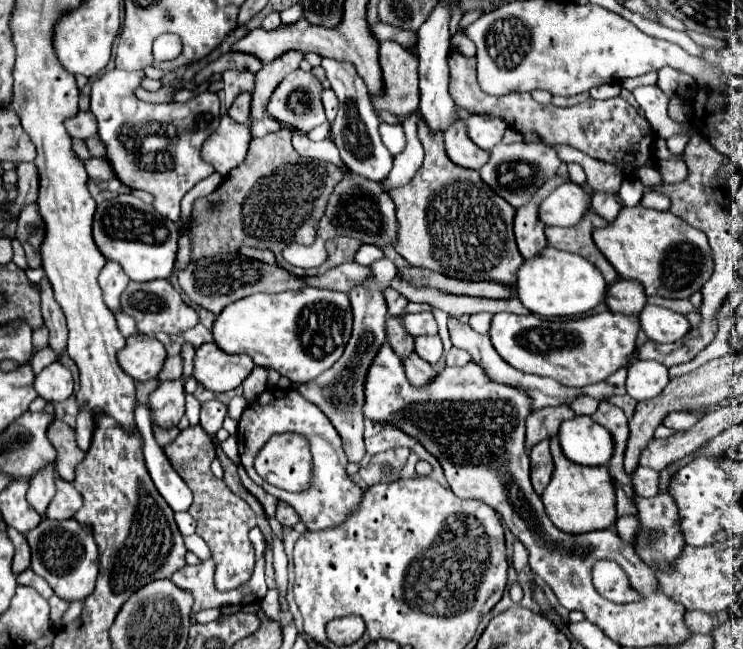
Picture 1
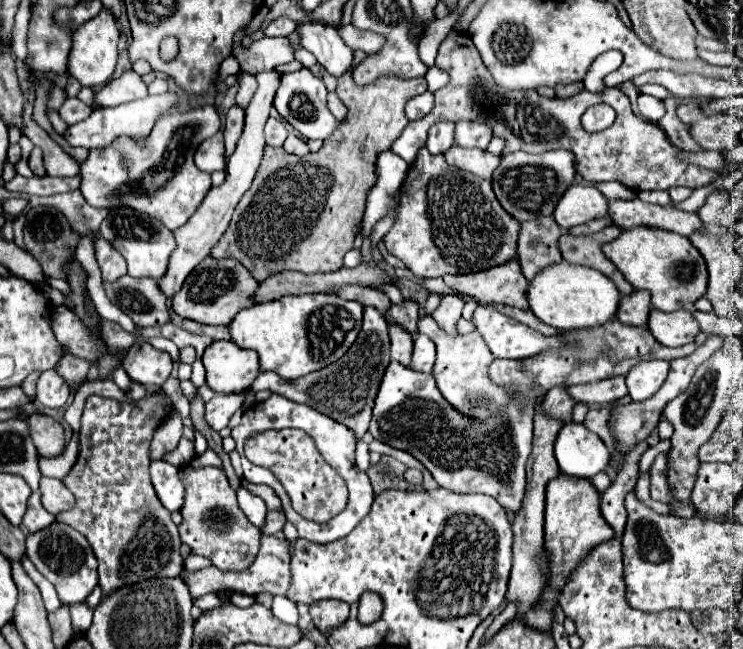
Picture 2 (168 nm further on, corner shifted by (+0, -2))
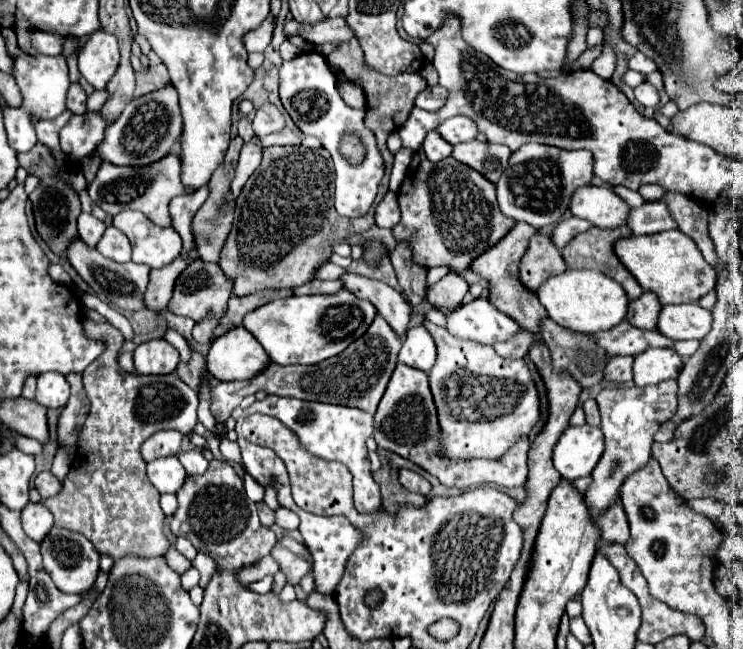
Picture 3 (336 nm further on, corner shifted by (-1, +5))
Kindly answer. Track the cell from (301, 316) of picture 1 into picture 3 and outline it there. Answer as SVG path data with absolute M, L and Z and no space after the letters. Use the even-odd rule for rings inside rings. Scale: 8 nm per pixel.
M339 290L329 296L289 296L281 300L273 300L243 318L243 326L261 342L265 352L269 354L271 362L286 365L313 365L331 356L343 352L351 342L361 338L367 328L371 326L373 318L377 316L377 308L369 300L359 300L347 290Z

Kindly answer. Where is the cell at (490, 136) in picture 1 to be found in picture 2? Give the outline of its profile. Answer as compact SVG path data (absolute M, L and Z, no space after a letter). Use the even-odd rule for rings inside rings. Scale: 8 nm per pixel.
M458 121L454 131L454 143L460 147L478 147L486 149L492 139L492 129L486 123L478 121Z

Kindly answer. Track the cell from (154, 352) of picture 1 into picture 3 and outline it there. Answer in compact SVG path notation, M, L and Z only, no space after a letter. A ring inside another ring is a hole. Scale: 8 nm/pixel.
M163 338L149 340L135 350L135 370L139 374L171 374L179 364L179 352Z

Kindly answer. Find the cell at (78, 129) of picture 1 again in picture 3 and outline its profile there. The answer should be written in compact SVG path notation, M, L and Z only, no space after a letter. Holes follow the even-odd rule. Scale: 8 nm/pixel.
M77 82L71 84L69 92L67 92L67 108L73 114L85 114L85 100L87 100L85 90Z

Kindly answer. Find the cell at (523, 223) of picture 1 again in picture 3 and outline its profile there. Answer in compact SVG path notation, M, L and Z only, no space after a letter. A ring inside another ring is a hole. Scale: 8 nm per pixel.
M537 232L531 238L531 244L529 244L525 256L521 258L519 282L523 282L523 286L527 286L527 290L537 292L539 286L547 278L551 278L555 274L563 274L563 270L567 270L567 264L561 258L561 252L551 244L549 236L543 236Z

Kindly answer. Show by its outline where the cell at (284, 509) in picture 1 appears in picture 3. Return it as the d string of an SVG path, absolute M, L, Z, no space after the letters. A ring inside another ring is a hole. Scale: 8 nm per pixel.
M257 502L257 510L259 510L259 520L261 520L263 526L271 526L275 522L273 510L265 502Z

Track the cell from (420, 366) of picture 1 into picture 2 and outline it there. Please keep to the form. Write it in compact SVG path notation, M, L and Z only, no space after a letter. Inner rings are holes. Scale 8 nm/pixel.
M388 325L390 329L390 341L392 341L392 359L402 363L404 367L410 367L410 353L414 349L412 335L402 331L396 325Z

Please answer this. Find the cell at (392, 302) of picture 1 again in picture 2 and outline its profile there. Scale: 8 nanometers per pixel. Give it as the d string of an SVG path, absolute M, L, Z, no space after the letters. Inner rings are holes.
M346 285L346 287L342 287L340 291L338 291L338 295L340 297L344 297L344 299L354 299L354 301L358 301L358 303L362 303L362 305L372 305L372 307L376 307L380 313L386 313L388 309L390 309L390 299L388 299L388 295L384 293L384 291L380 291L380 289L374 289L374 287L358 287L358 285Z

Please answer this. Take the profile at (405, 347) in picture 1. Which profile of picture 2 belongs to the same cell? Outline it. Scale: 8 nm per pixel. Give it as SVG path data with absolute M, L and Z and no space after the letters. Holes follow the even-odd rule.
M404 301L402 305L392 305L386 313L386 321L392 325L398 325L406 329L410 335L418 333L416 321L418 321L418 305L414 301Z

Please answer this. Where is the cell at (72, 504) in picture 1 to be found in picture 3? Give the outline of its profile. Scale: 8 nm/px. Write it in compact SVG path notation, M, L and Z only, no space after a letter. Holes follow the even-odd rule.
M39 472L35 476L35 488L41 494L41 498L45 500L45 498L55 496L61 490L61 484L59 484L59 480L51 472Z

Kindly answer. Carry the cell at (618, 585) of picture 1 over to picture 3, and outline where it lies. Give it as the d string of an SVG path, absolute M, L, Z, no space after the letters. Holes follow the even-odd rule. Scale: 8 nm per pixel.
M651 458L651 462L645 468L641 468L639 472L633 472L623 482L623 486L621 486L621 504L623 504L623 510L627 514L629 526L631 526L631 538L627 540L625 550L637 562L637 566L643 572L643 576L647 578L651 596L663 600L673 610L695 614L699 618L705 618L717 606L725 604L725 598L719 596L715 592L715 586L713 586L715 550L721 546L725 536L723 536L723 532L719 528L715 530L715 524L709 518L705 518L703 514L693 512L687 506L687 500L679 498L679 494L675 494L671 490L667 478L661 474L659 462L655 462Z

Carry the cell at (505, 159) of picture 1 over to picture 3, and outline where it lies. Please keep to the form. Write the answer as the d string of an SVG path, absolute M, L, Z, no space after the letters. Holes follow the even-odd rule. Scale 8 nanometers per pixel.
M525 144L517 152L513 152L507 170L497 182L497 202L505 216L513 220L523 220L539 230L557 224L561 216L567 212L575 190L579 186L591 186L591 184L593 184L593 158L589 150L561 150L557 146L547 146L547 144Z

